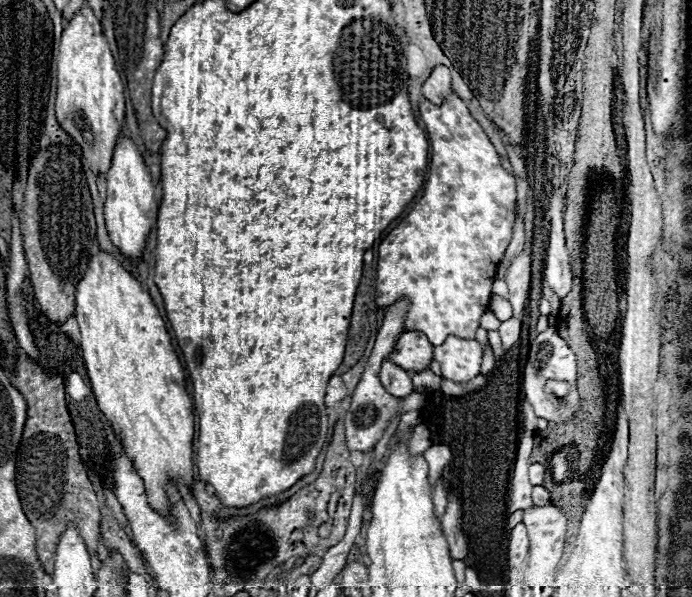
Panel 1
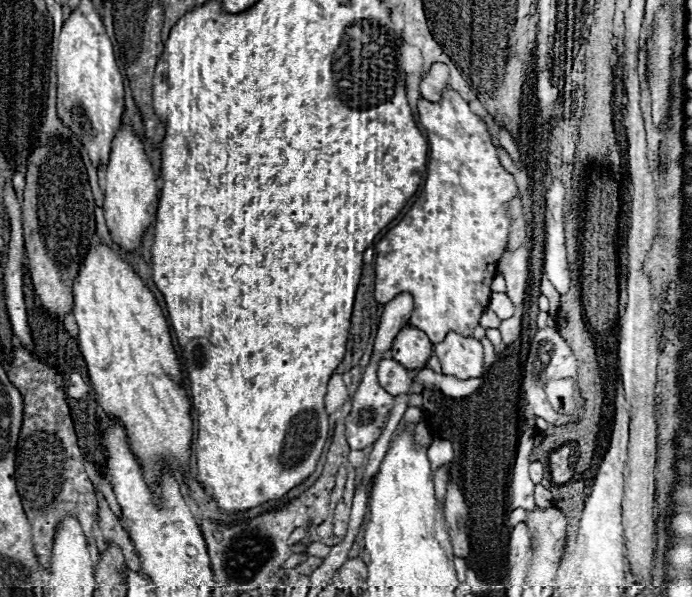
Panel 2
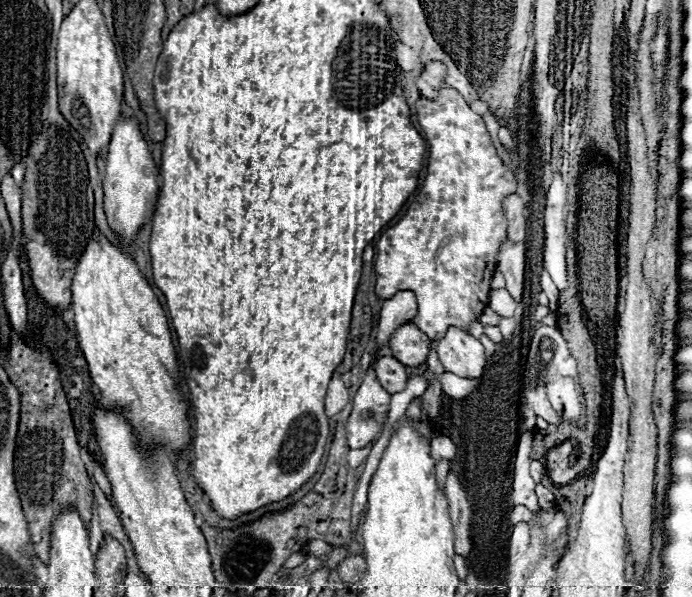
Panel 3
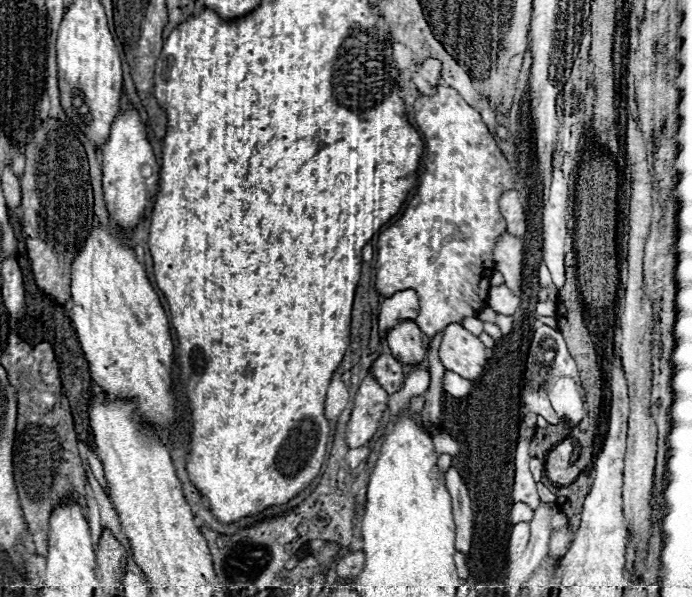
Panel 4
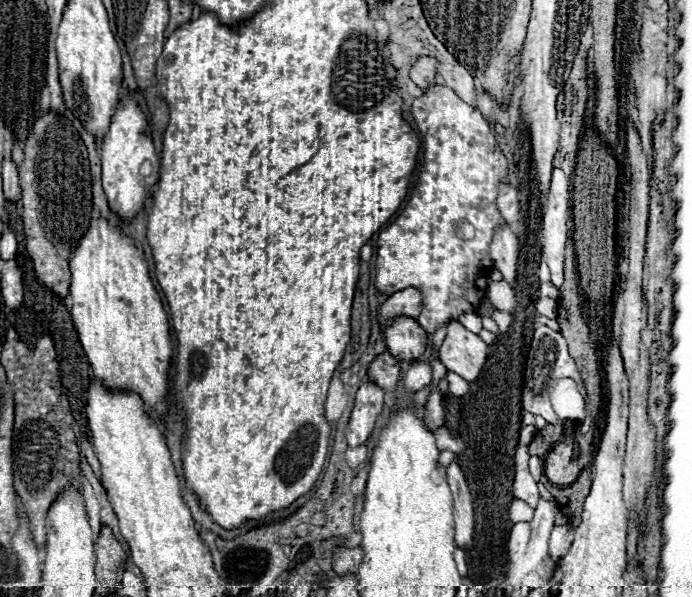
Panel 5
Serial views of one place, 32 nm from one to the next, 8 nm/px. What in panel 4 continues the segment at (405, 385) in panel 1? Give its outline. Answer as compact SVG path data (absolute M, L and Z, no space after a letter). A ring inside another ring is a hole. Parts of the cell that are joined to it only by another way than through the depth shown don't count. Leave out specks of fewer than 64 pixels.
M380 354L370 368L370 374L376 378L376 382L388 392L394 394L402 388L404 376L402 376L402 364L390 356L390 354Z

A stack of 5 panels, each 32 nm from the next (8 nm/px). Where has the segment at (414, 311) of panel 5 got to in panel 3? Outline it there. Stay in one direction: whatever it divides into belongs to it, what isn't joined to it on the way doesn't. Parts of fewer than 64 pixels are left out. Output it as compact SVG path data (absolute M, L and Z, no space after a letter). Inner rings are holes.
M410 290L398 292L394 294L390 300L382 302L382 310L380 310L380 322L378 322L378 348L386 346L390 340L390 334L400 326L406 324L408 320L412 320L418 312L418 304L416 304L416 296Z

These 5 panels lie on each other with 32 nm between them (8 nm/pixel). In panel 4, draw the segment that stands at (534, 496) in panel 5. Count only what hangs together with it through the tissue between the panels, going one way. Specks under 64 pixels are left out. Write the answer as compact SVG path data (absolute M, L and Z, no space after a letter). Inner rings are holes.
M520 440L516 448L516 476L514 476L514 490L512 490L512 502L526 502L535 510L540 504L536 482L528 470L528 440Z

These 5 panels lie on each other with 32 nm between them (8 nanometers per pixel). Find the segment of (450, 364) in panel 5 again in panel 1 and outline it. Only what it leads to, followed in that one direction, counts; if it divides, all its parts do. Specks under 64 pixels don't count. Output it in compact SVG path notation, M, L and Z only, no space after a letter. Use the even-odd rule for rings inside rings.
M448 336L444 344L434 348L434 358L442 368L442 376L454 382L468 382L480 376L482 346L476 340Z

